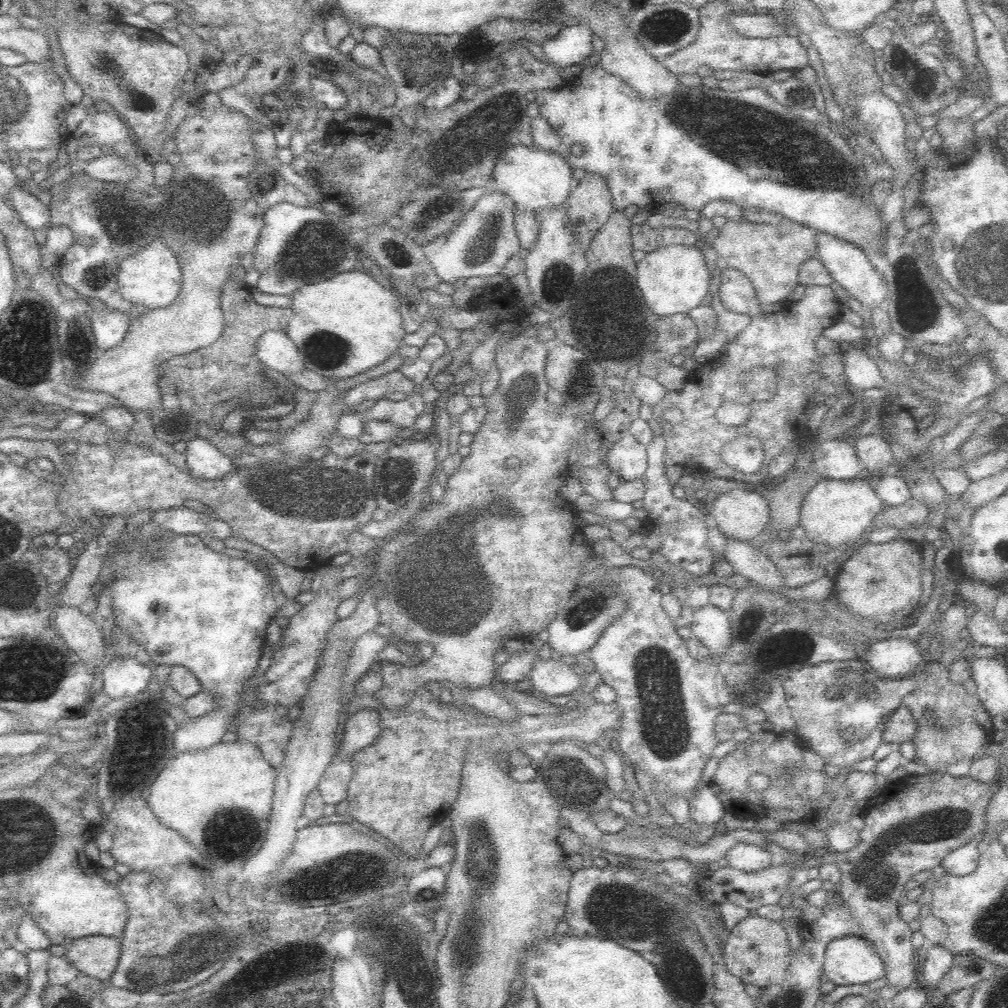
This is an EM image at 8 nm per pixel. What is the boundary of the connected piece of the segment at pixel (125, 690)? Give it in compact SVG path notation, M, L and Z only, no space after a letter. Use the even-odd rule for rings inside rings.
M116 658L104 666L104 694L110 698L136 696L148 688L152 682L152 668L142 666L132 658Z

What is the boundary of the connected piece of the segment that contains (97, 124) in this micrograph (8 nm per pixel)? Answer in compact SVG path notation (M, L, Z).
M96 114L94 118L86 118L82 126L68 138L68 148L72 154L84 148L100 148L104 152L112 152L112 146L124 142L128 138L130 128L118 114Z

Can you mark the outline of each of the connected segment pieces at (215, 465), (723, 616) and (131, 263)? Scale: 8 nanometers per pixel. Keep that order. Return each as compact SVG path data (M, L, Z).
M192 438L186 444L186 460L190 468L190 476L194 476L198 482L212 482L228 472L232 472L232 458L222 454L210 440L206 438Z
M704 606L694 614L692 636L704 642L710 660L720 662L728 656L732 648L732 626L730 626L730 612L722 612L714 606Z
M150 240L148 244L140 246L140 250L136 250L132 256L120 262L118 292L128 302L144 304L148 308L166 308L178 294L180 276L180 264L174 252L170 252L170 248L162 240Z

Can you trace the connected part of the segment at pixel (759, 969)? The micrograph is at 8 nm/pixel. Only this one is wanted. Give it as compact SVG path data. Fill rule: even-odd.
M748 916L738 926L730 930L730 938L724 944L724 962L726 968L738 976L744 984L760 986L762 990L780 984L788 974L788 962L792 958L792 948L786 938L784 928L778 922L772 922L764 916Z

